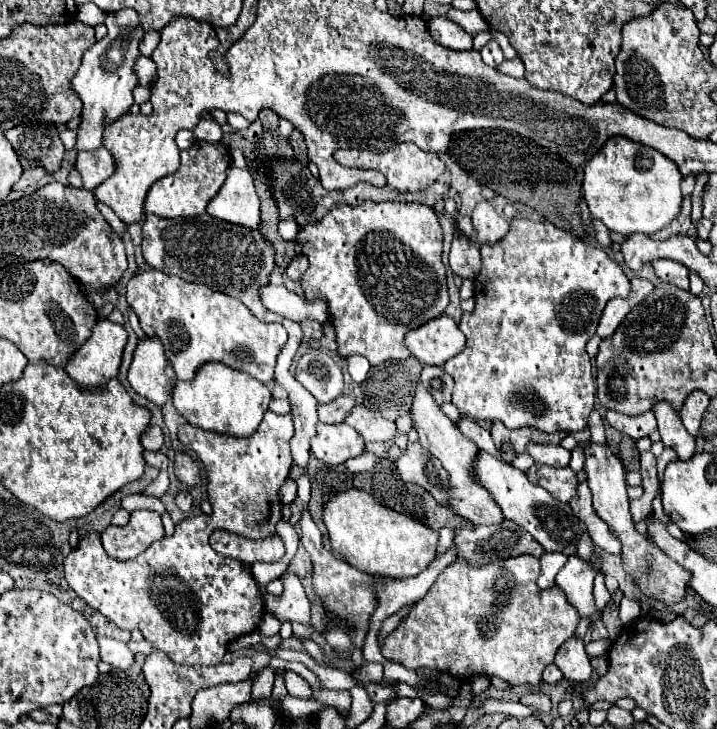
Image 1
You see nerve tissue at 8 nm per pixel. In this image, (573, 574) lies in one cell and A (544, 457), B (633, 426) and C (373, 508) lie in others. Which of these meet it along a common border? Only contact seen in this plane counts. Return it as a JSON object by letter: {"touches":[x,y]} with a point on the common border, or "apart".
{"A":"apart","B":"apart","C":"apart"}

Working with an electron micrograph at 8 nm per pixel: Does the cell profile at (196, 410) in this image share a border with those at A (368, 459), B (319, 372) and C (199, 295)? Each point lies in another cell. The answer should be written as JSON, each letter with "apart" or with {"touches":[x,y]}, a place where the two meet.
{"A":"apart","B":"apart","C":{"touches":[229,366]}}

